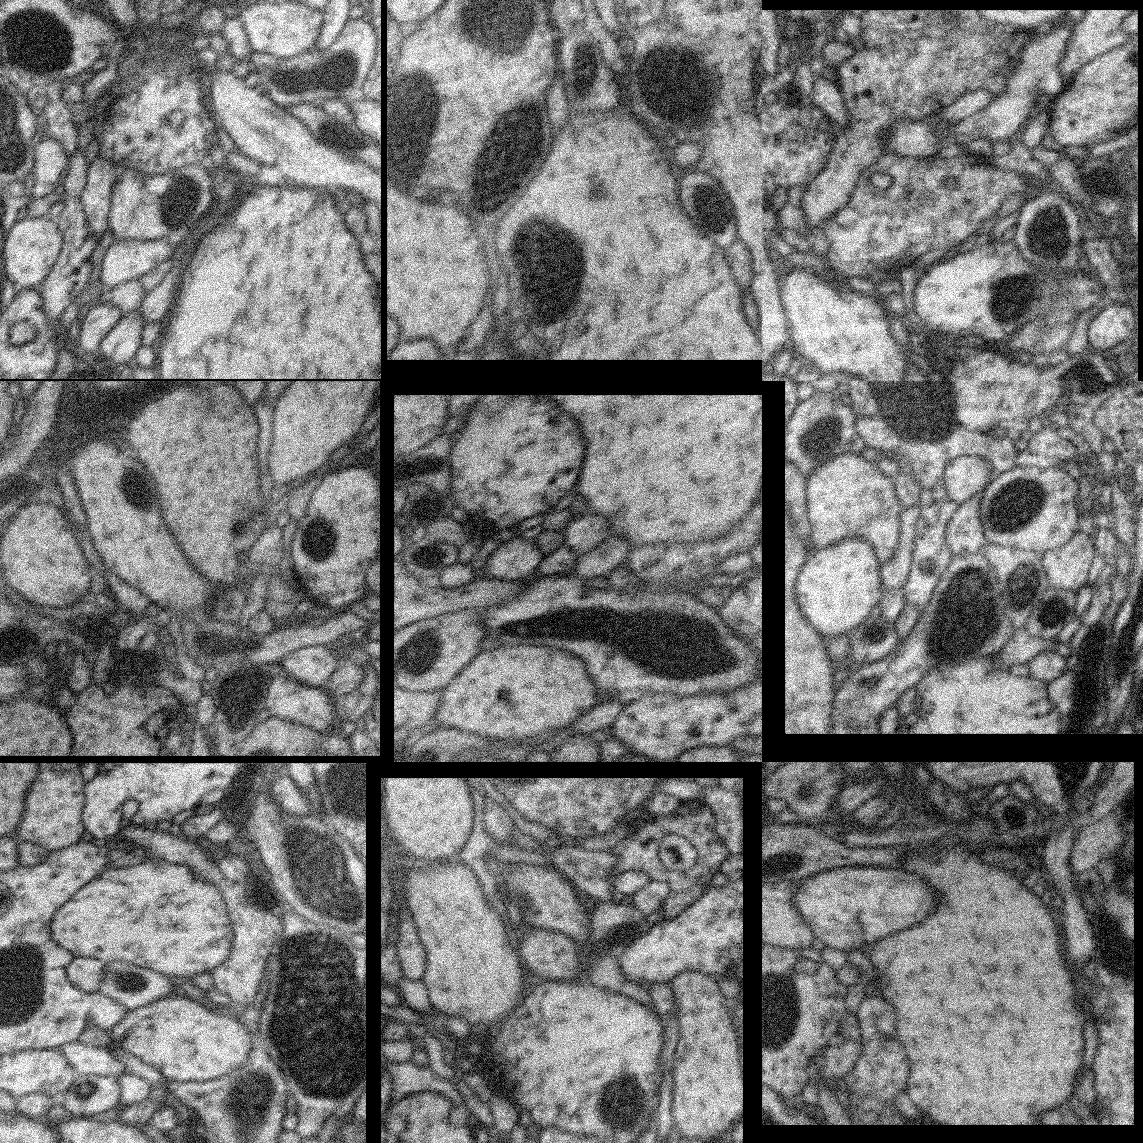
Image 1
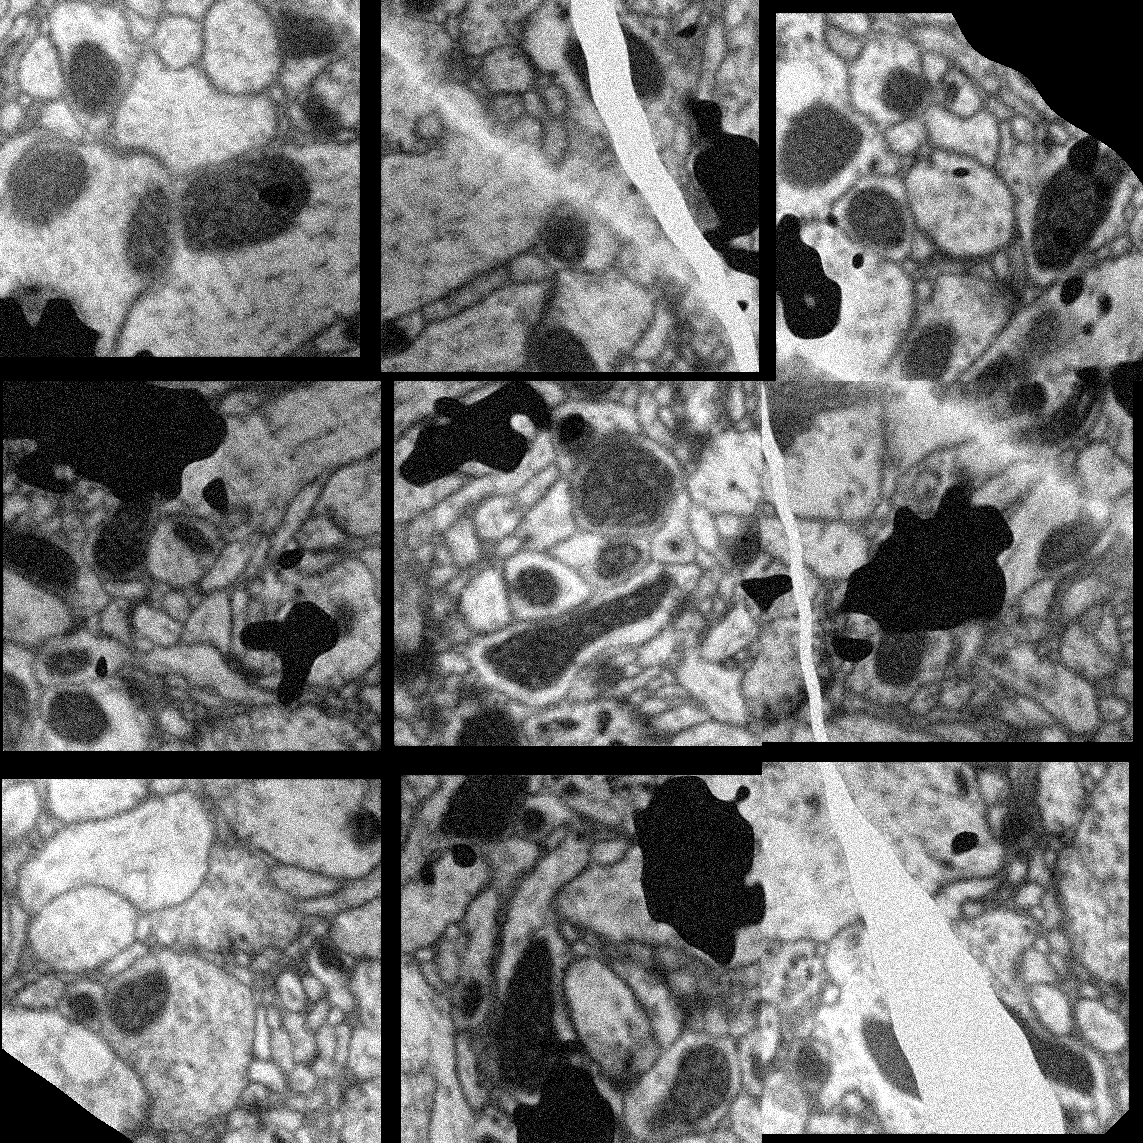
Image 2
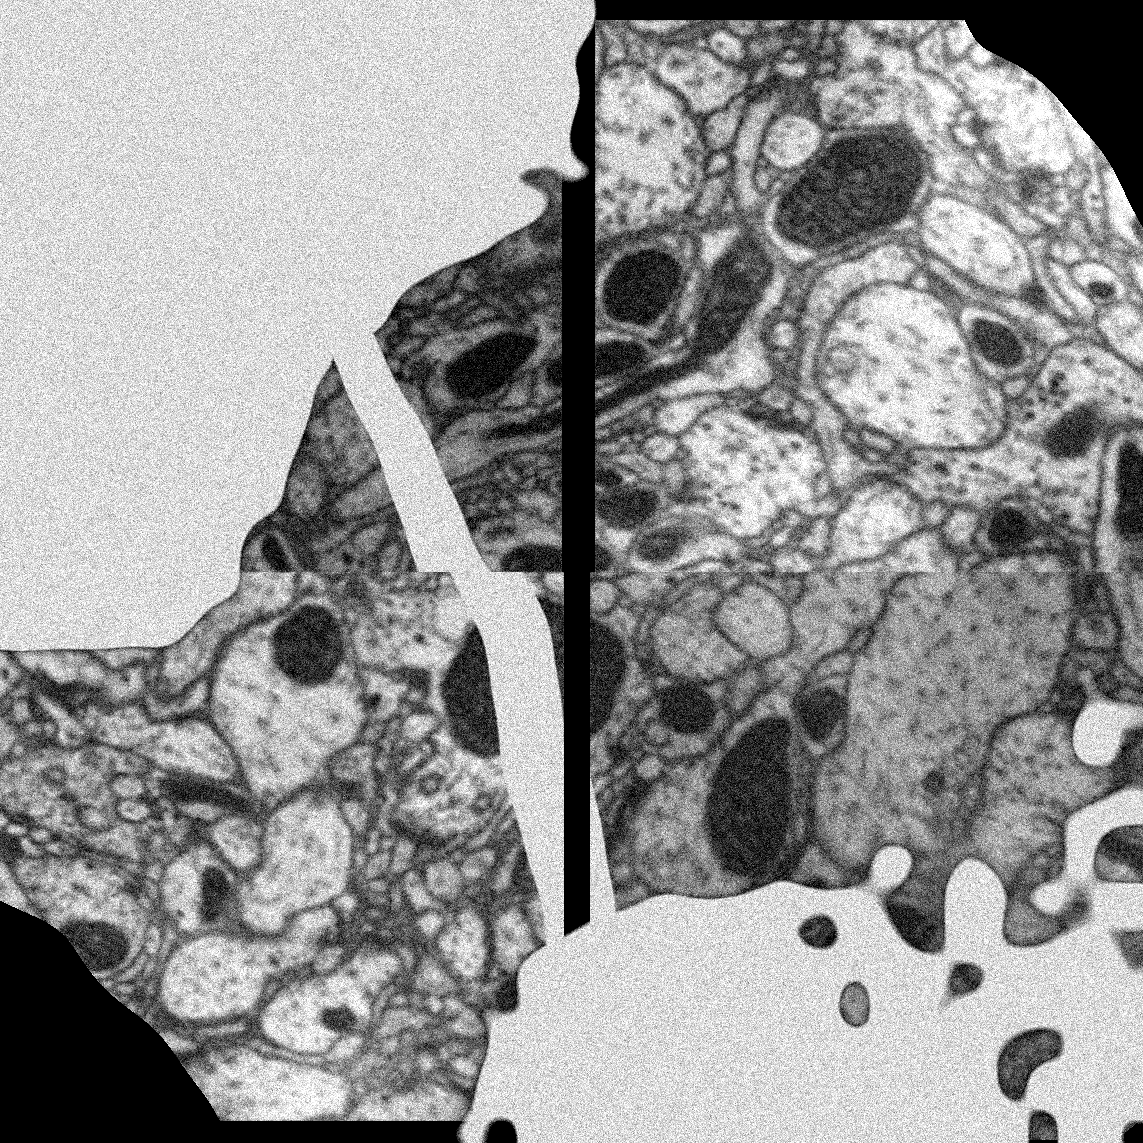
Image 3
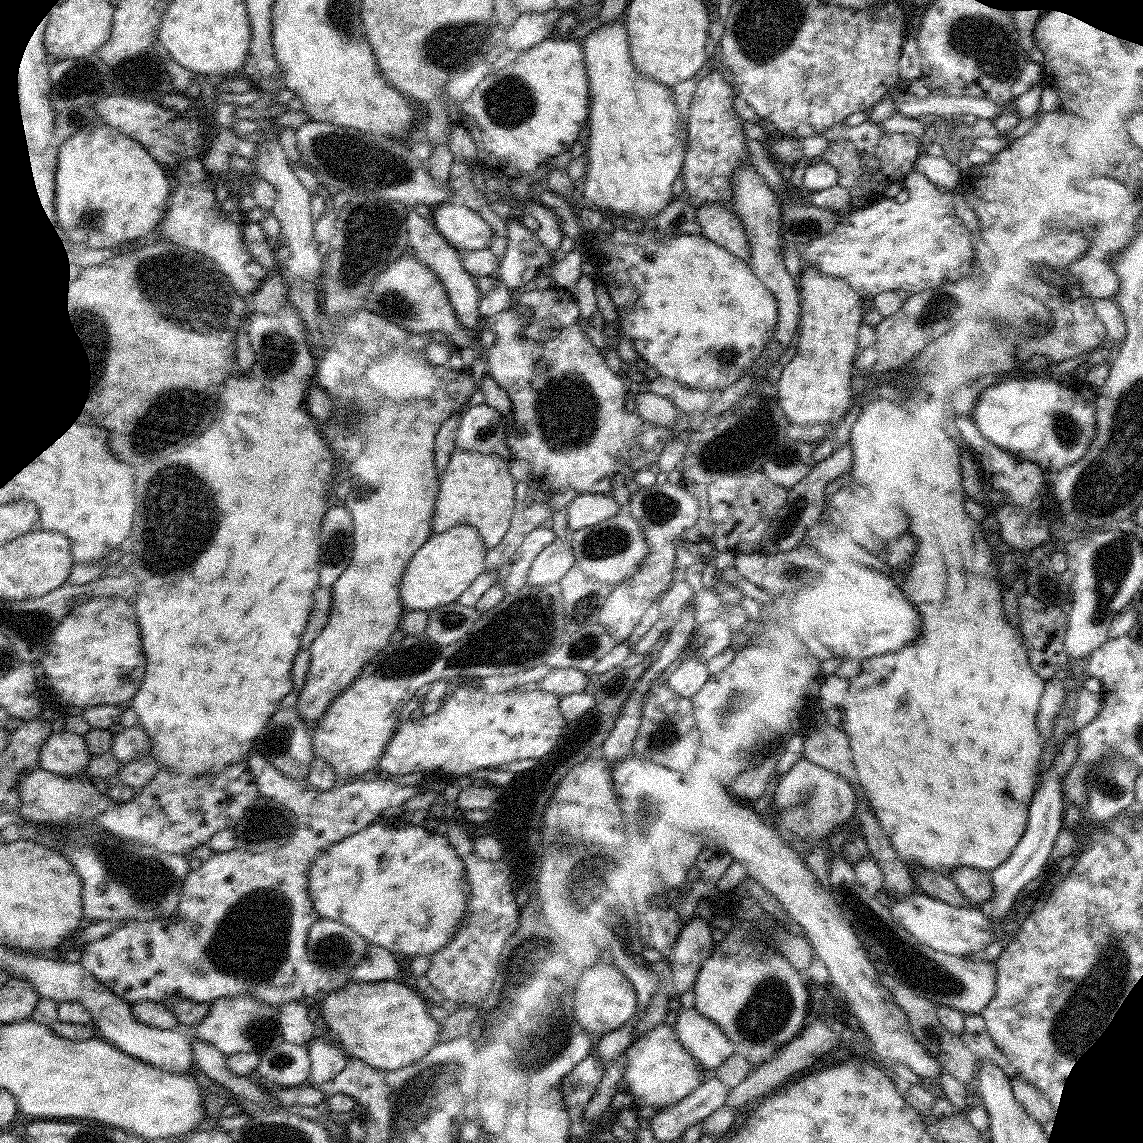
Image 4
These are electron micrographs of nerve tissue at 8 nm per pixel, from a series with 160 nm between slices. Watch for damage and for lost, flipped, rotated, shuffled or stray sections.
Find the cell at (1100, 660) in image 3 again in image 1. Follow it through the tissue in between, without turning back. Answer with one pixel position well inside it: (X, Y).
(586, 533)

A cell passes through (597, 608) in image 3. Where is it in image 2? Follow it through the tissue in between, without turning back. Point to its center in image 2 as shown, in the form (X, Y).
(483, 601)

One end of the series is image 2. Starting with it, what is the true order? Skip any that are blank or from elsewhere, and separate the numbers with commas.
2, 4, 1, 3

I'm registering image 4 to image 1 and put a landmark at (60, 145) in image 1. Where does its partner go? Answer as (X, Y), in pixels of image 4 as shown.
(659, 908)

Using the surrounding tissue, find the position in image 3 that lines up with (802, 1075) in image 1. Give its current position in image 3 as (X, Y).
(522, 301)

